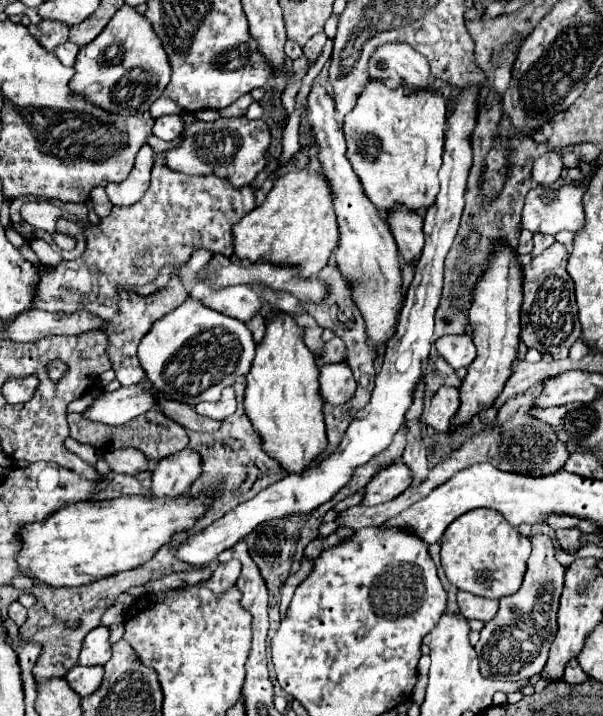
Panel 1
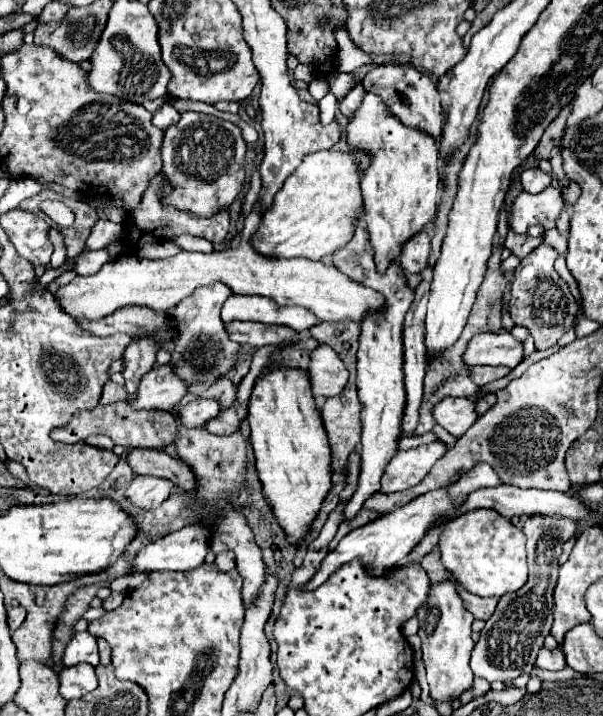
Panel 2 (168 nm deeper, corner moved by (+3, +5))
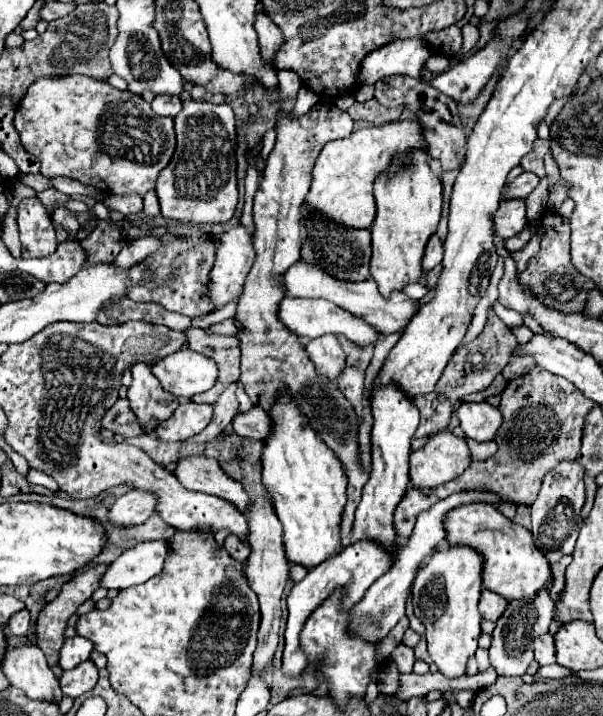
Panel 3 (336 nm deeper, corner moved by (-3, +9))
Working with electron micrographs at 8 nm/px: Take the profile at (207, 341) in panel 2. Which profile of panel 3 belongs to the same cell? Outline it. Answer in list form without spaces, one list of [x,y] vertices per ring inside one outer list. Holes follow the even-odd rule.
[[[242,225],[222,233],[220,241],[222,245],[216,253],[216,263],[206,287],[206,295],[214,307],[224,307],[242,295],[244,279],[256,255],[252,249],[252,237]]]

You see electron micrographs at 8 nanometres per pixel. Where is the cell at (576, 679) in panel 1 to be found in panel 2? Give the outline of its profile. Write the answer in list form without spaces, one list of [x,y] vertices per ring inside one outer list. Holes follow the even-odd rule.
[[[542,647],[538,651],[536,667],[548,669],[548,671],[560,671],[560,669],[566,667],[566,661],[564,661],[564,655],[562,655],[560,649],[546,649],[546,647]]]

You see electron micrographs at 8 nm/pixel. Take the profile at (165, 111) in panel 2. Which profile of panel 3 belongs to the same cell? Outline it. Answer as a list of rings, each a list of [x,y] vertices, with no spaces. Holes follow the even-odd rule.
[[[156,95],[152,101],[152,109],[156,111],[156,115],[176,117],[182,111],[182,101],[176,95]]]

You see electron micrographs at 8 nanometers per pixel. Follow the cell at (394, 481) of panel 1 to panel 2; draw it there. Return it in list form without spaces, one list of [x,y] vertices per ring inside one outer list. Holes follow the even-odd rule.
[[[434,441],[430,445],[420,445],[416,449],[398,451],[386,467],[386,473],[382,477],[382,491],[392,493],[418,485],[430,473],[434,463],[444,457],[446,449],[448,447],[442,441]]]

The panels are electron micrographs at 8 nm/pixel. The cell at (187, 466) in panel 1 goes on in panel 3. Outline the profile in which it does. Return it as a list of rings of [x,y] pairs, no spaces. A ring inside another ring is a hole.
[[[130,489],[110,509],[108,519],[118,527],[130,527],[144,523],[156,511],[156,495],[152,491]]]

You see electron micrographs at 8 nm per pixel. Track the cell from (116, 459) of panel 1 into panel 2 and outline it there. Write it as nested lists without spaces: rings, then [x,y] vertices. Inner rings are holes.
[[[132,449],[128,455],[128,463],[136,475],[154,475],[172,481],[176,487],[184,491],[194,491],[196,477],[192,469],[178,457],[170,457],[166,451],[142,451]]]

